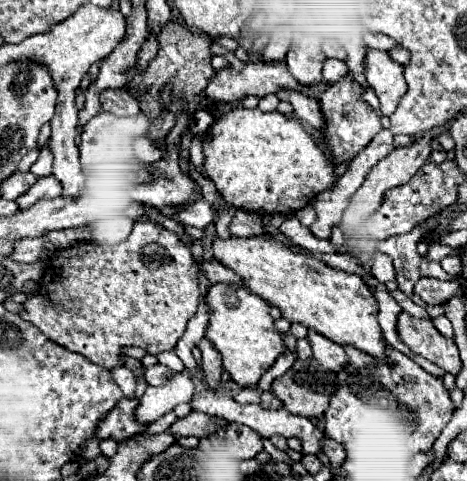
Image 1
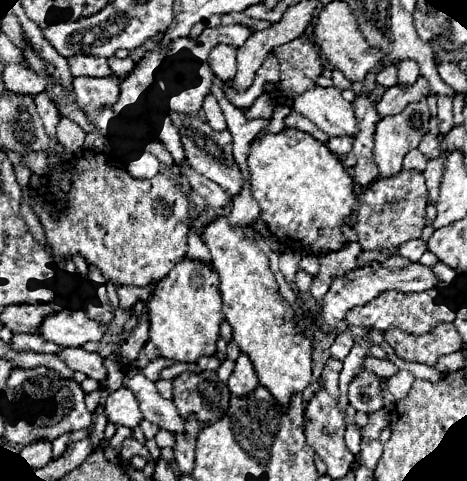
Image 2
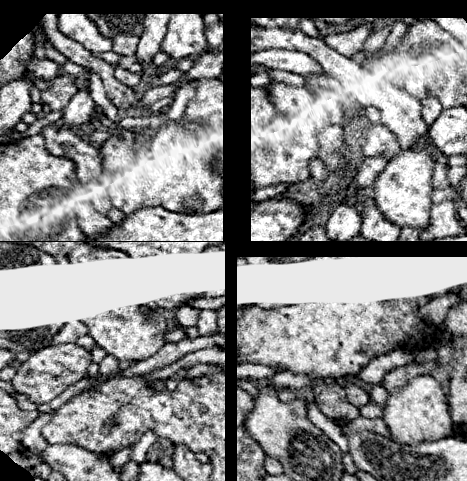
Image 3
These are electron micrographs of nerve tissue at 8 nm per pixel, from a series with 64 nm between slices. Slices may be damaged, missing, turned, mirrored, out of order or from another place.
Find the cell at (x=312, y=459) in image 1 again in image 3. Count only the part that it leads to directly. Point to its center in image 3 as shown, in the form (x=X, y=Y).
(x=14, y=99)

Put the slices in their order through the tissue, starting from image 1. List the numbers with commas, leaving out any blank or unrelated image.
1, 2, 3

